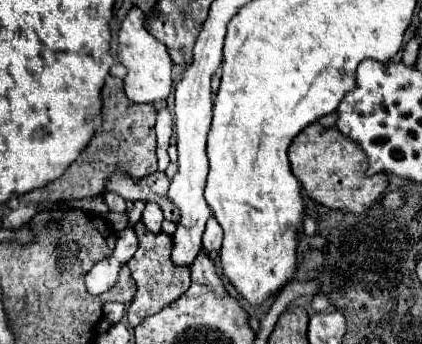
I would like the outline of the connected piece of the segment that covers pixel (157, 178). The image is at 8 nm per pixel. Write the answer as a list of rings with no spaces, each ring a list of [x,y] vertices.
[[[114,171],[108,177],[104,191],[114,191],[114,193],[122,195],[126,201],[136,201],[136,199],[142,199],[146,203],[154,201],[162,207],[164,217],[176,223],[176,219],[180,219],[180,211],[176,211],[176,207],[172,207],[172,203],[168,199],[168,187],[170,187],[170,179],[162,171],[146,175],[144,179],[128,179],[128,175],[124,175],[124,171]]]

